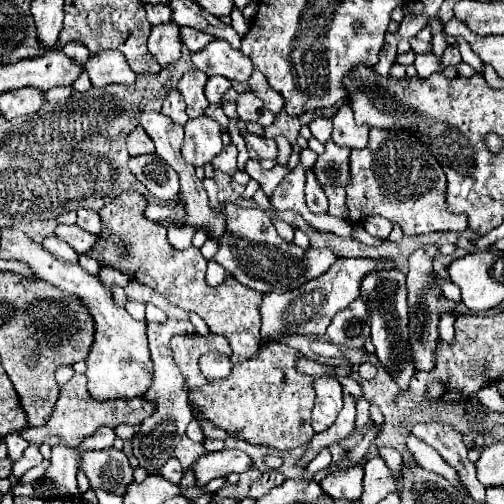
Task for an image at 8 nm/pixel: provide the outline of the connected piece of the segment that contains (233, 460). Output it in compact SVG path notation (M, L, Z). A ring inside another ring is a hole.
M220 450L220 452L208 452L200 456L194 462L194 472L198 478L198 484L204 486L212 478L228 476L230 472L246 472L254 466L252 458L242 450Z

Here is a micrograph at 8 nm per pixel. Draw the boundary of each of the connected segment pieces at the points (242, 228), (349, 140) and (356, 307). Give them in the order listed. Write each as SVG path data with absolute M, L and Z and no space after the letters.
M224 204L226 228L224 236L218 240L218 252L214 260L226 268L240 284L254 288L258 292L288 292L300 284L322 276L330 264L340 260L332 248L300 248L294 242L286 242L274 230L270 216L260 208L242 208L238 204Z
M348 104L340 106L336 110L336 114L332 116L334 122L334 132L332 132L332 140L340 146L348 146L348 148L364 148L368 144L368 126L356 126L354 118L352 118L352 110Z
M358 298L348 308L332 318L326 330L328 340L336 346L362 348L370 336L370 320L366 316L366 304Z

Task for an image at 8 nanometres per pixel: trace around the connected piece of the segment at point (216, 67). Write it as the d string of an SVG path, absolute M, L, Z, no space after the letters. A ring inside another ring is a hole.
M214 40L204 50L192 54L192 62L208 76L220 74L232 82L246 82L254 72L252 60L240 50L230 48L226 40Z

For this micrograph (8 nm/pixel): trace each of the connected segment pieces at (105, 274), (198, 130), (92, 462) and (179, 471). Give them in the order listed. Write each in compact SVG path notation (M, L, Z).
M100 270L98 278L100 278L102 286L108 288L110 292L112 292L114 286L126 286L128 284L128 278L124 278L124 274L118 272L118 270Z
M202 114L196 120L188 120L186 136L182 144L182 156L192 166L204 166L206 162L212 162L212 158L222 150L222 130L216 120Z
M116 448L86 452L80 462L80 470L90 480L92 488L102 488L106 492L124 494L126 486L132 482L132 466L124 452Z
M170 458L170 460L160 468L160 472L158 472L158 474L160 474L160 476L164 476L166 480L174 482L174 484L180 484L182 474L184 474L184 468L180 466L180 462L178 462L176 458Z

